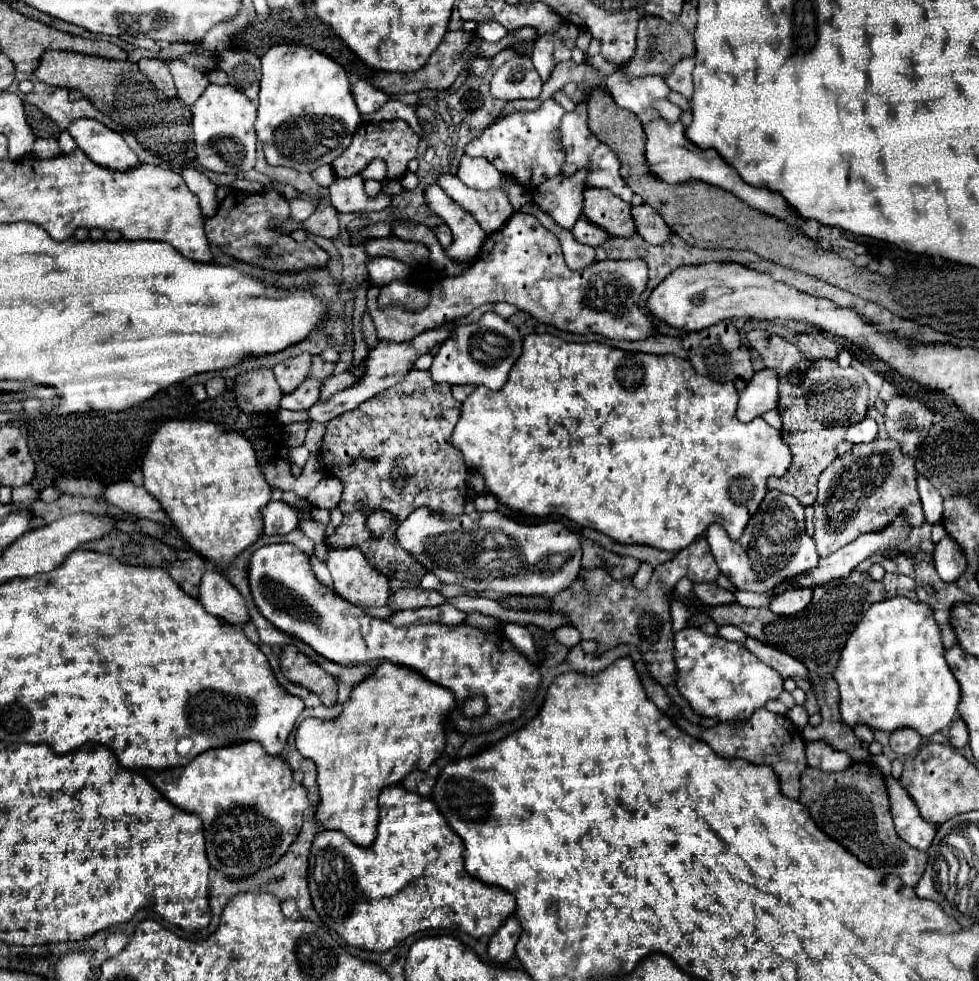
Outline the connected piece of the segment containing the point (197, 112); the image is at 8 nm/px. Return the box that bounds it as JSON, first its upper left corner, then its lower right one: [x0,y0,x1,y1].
[192,85,256,175]

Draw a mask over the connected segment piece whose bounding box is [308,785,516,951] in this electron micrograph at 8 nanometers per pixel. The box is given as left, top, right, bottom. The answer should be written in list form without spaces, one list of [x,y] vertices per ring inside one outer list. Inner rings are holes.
[[[402,785],[386,787],[380,795],[380,823],[378,823],[378,837],[376,837],[374,845],[370,845],[368,849],[358,847],[352,841],[348,841],[348,837],[344,837],[342,833],[334,833],[334,831],[322,831],[322,833],[316,835],[316,839],[312,843],[310,867],[308,867],[308,883],[310,883],[310,895],[312,895],[314,909],[318,911],[322,921],[330,929],[334,929],[350,947],[358,947],[358,949],[366,949],[366,951],[390,951],[394,945],[398,945],[408,935],[414,935],[416,931],[426,931],[426,929],[450,929],[450,927],[454,927],[454,929],[460,929],[460,931],[472,935],[474,939],[492,937],[492,933],[496,933],[496,929],[500,929],[500,925],[516,911],[516,899],[512,897],[512,893],[508,893],[500,887],[492,887],[492,885],[486,885],[486,883],[476,881],[474,877],[470,877],[462,867],[462,853],[464,853],[464,843],[452,831],[446,817],[436,809],[432,799],[410,793]]]

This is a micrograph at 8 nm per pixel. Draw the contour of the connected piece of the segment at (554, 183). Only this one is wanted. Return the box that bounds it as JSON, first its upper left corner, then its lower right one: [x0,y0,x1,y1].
[534,171,588,231]

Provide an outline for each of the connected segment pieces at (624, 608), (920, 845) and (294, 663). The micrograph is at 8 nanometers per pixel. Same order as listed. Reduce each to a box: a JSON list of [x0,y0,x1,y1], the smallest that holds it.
[[552,537,720,685],[886,777,936,851],[280,645,338,707]]

